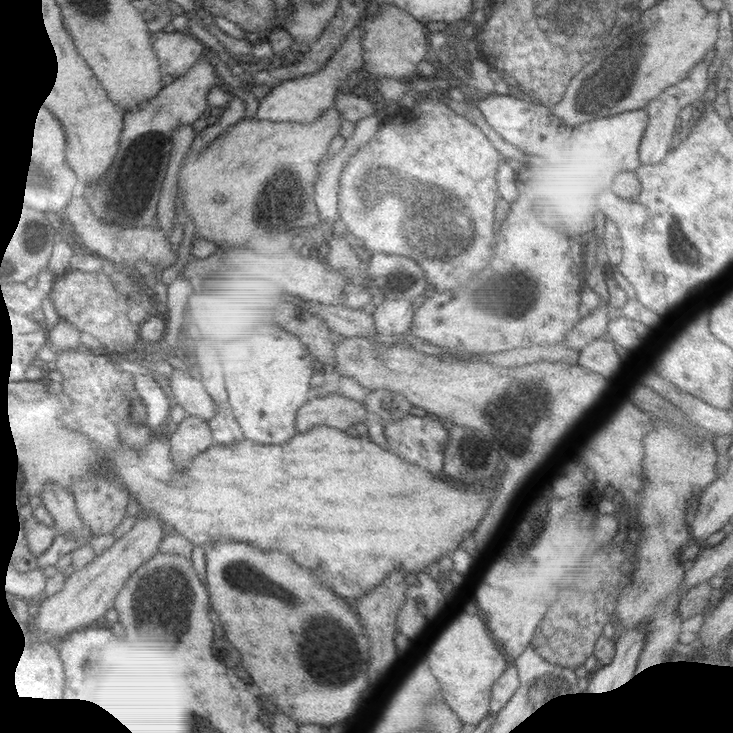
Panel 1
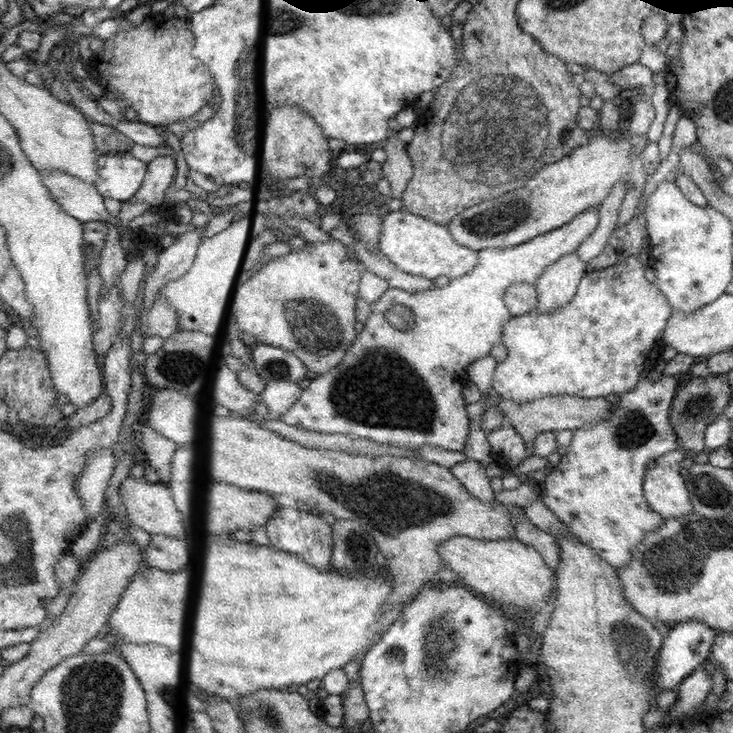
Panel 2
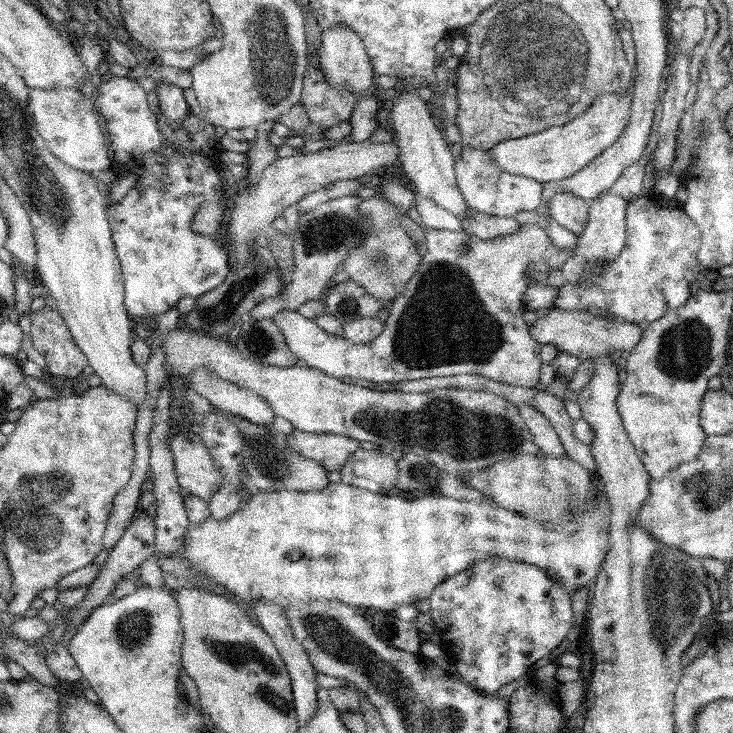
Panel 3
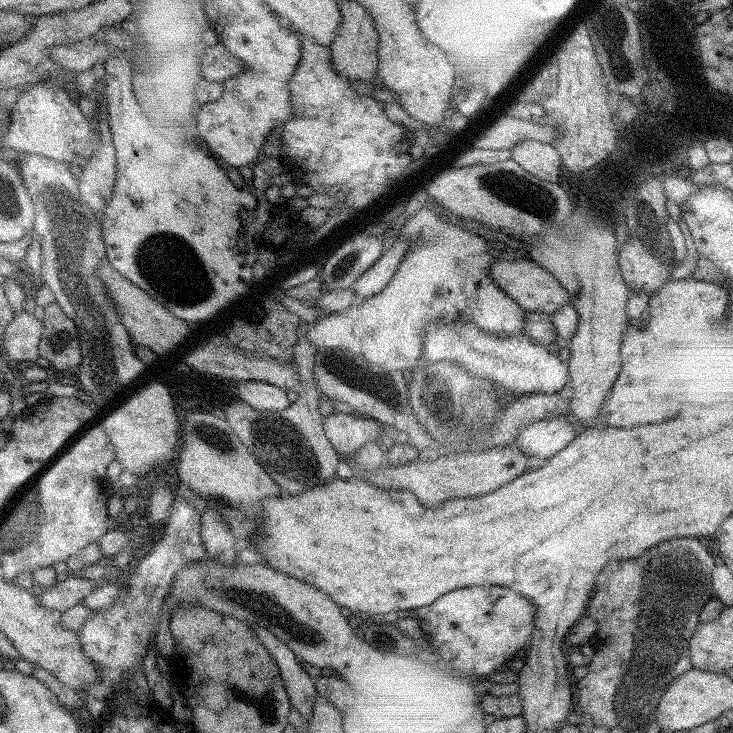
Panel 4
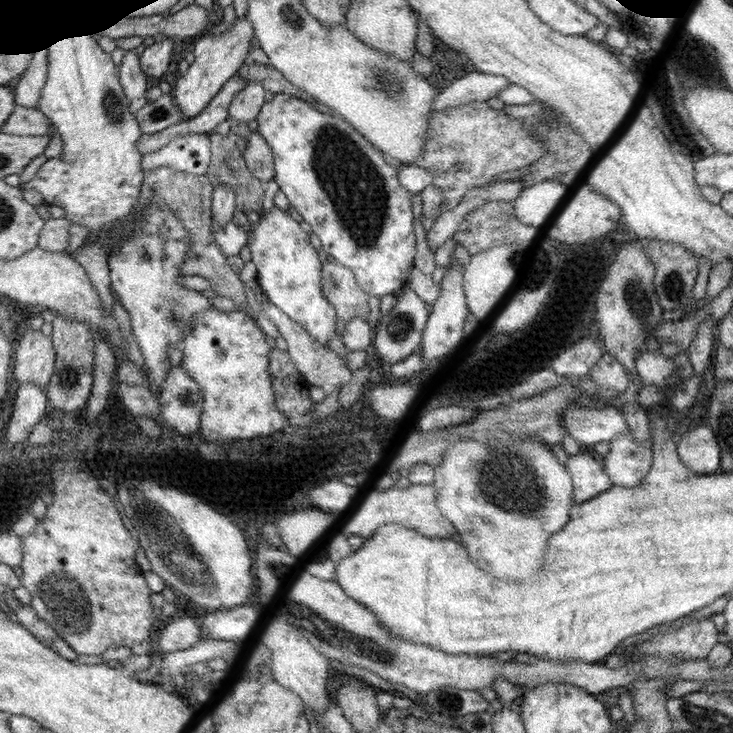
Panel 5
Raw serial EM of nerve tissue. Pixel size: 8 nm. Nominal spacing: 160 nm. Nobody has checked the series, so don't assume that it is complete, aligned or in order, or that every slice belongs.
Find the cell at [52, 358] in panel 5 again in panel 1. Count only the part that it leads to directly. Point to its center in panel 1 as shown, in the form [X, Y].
[19, 297]

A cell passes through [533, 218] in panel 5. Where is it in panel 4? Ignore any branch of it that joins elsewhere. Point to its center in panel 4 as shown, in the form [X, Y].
[540, 159]

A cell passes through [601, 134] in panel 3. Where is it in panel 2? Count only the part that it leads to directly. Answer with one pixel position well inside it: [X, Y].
[557, 192]

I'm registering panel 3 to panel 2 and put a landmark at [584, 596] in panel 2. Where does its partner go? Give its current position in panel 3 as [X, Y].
[632, 523]

